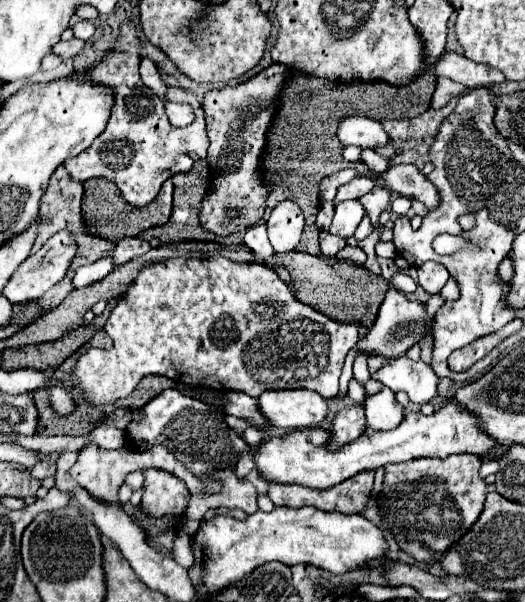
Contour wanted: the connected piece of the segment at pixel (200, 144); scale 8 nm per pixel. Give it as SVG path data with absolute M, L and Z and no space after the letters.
M124 22L120 28L120 40L116 42L116 50L106 54L98 64L68 74L68 76L92 76L96 82L110 86L116 92L116 104L112 108L112 116L108 120L104 134L100 134L94 140L94 144L80 156L66 160L64 166L70 172L70 176L78 182L84 182L88 178L112 180L130 206L142 208L156 198L160 186L168 178L172 178L178 172L188 172L196 160L206 158L208 136L204 110L196 94L186 88L172 86L166 90L168 102L188 102L196 114L194 122L188 128L174 128L166 118L164 98L160 98L148 86L144 86L138 66L140 66L140 40L136 36L136 28Z

